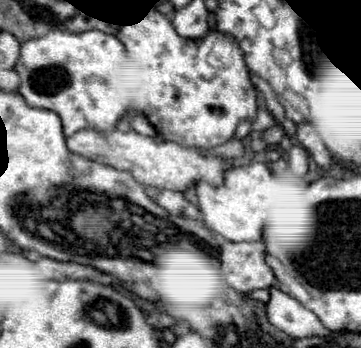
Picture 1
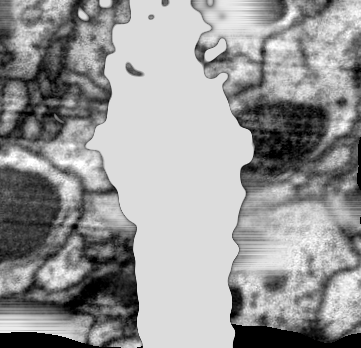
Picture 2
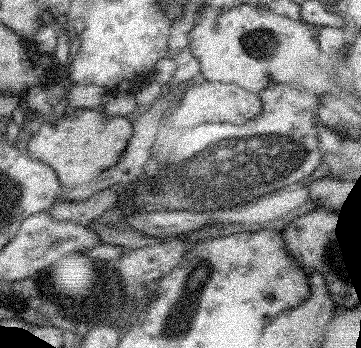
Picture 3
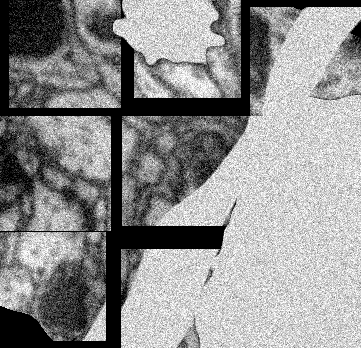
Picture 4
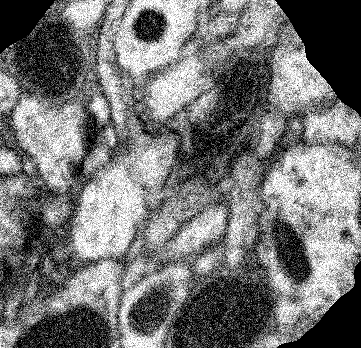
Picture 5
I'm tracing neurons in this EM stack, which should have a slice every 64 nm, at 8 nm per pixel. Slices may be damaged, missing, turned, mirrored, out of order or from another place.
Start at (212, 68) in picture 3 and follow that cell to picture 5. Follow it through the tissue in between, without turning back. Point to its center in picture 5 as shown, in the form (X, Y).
(158, 23)

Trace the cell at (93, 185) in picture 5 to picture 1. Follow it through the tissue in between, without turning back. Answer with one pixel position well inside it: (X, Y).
(251, 199)

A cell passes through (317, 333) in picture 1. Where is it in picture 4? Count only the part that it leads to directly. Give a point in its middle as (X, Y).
(105, 27)

